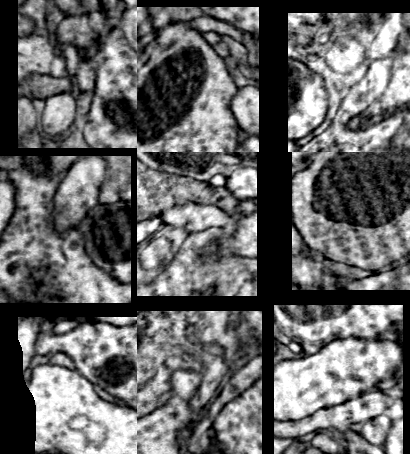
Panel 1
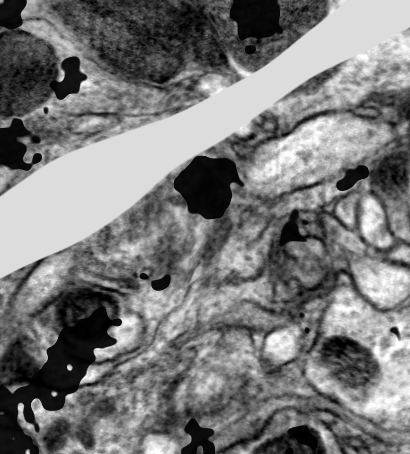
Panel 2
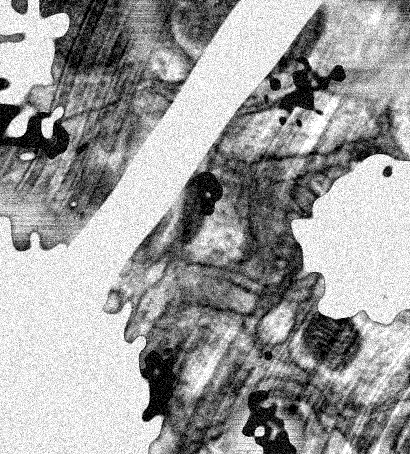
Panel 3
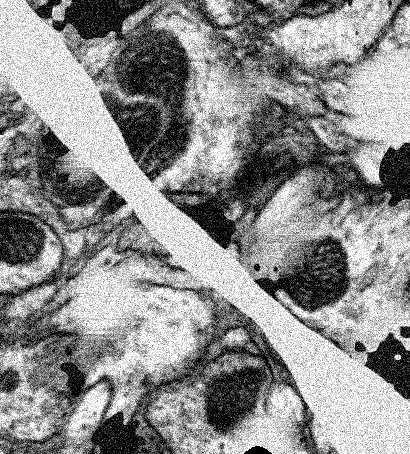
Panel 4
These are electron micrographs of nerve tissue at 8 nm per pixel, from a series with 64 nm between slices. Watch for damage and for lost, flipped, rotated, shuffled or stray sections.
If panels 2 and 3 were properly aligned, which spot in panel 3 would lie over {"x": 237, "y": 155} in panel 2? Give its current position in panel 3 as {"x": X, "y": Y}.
{"x": 164, "y": 99}

